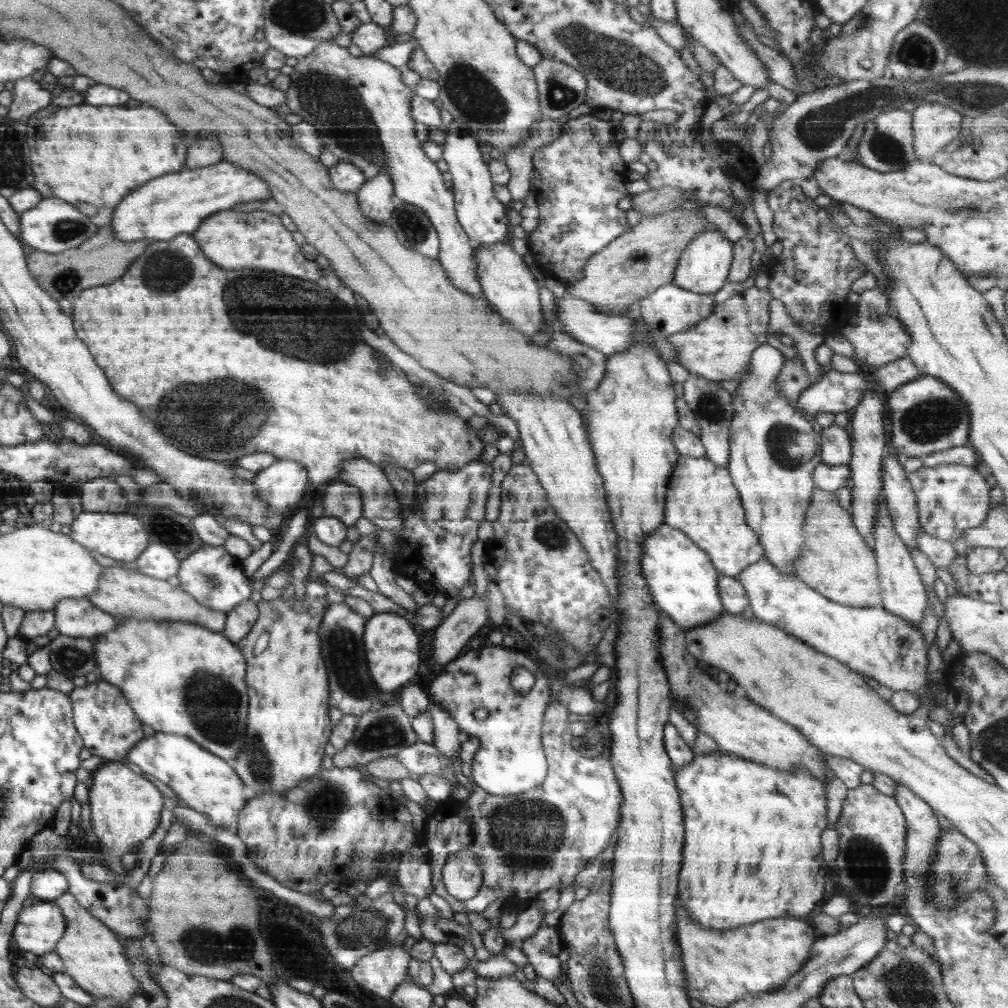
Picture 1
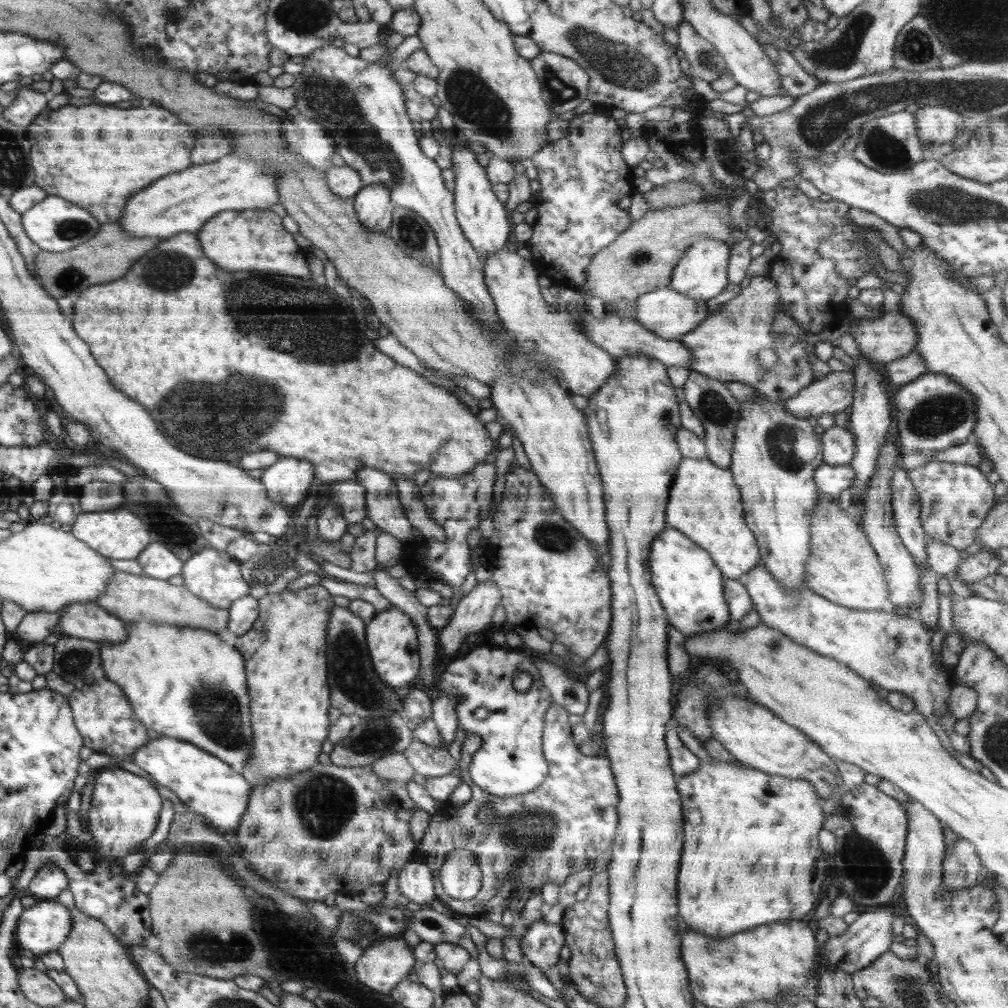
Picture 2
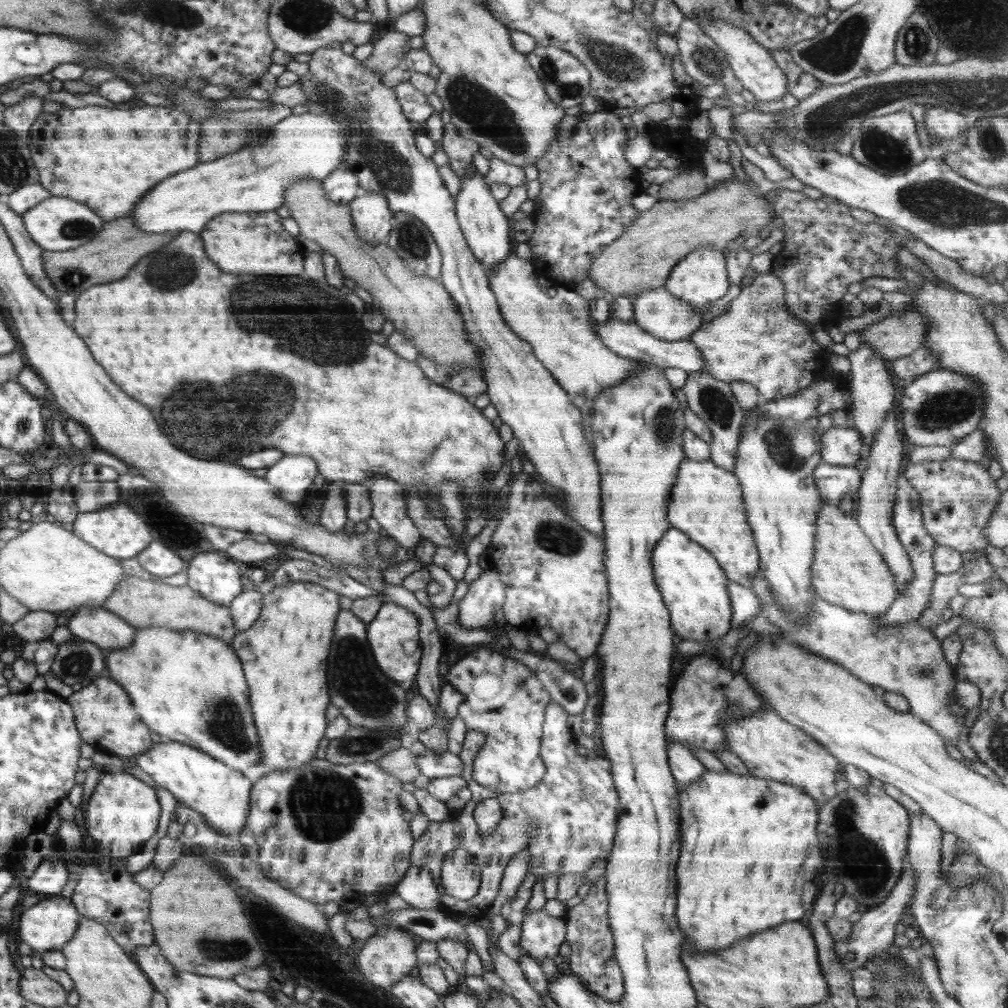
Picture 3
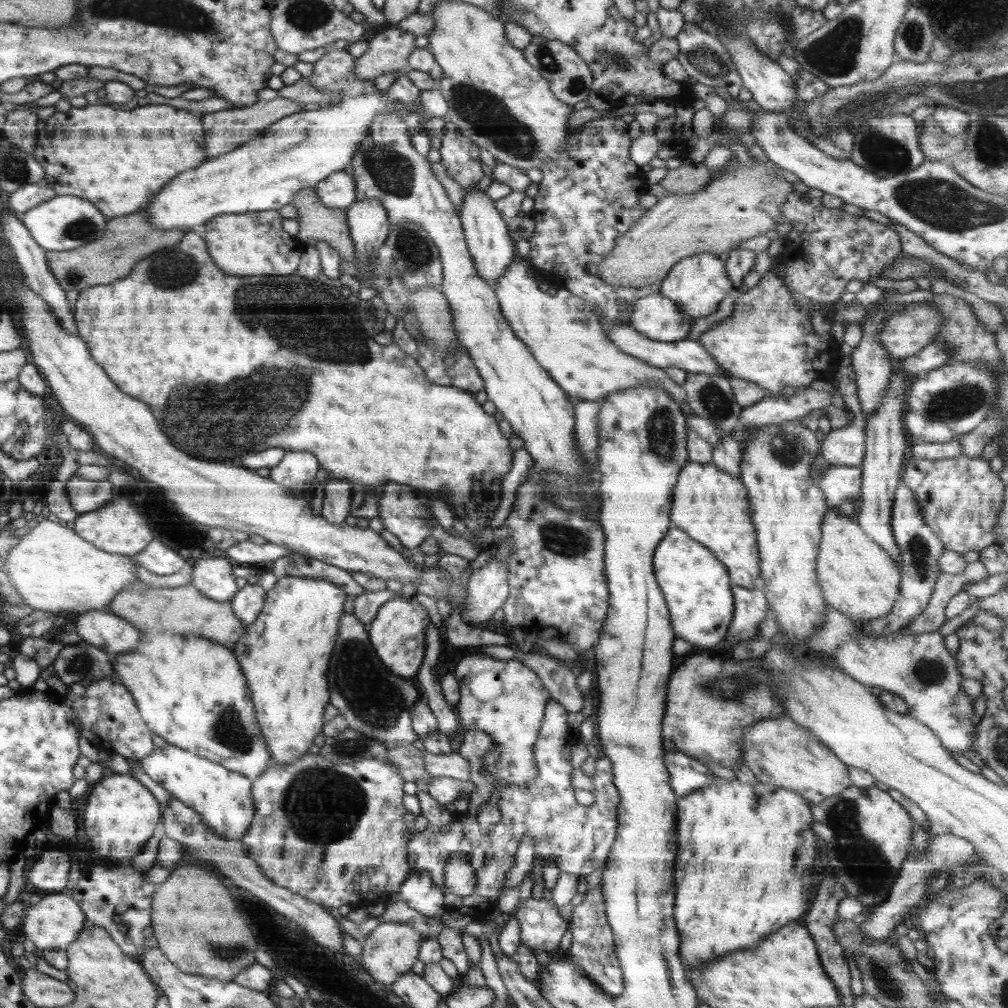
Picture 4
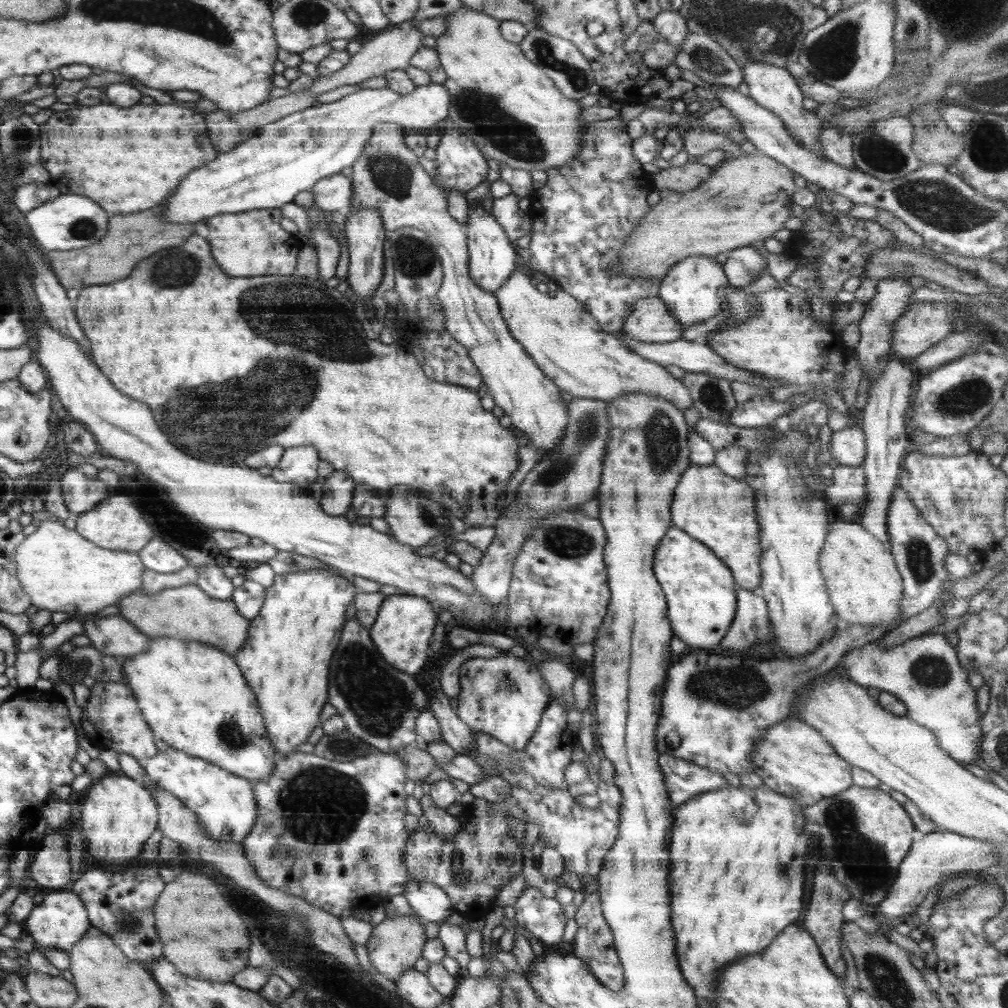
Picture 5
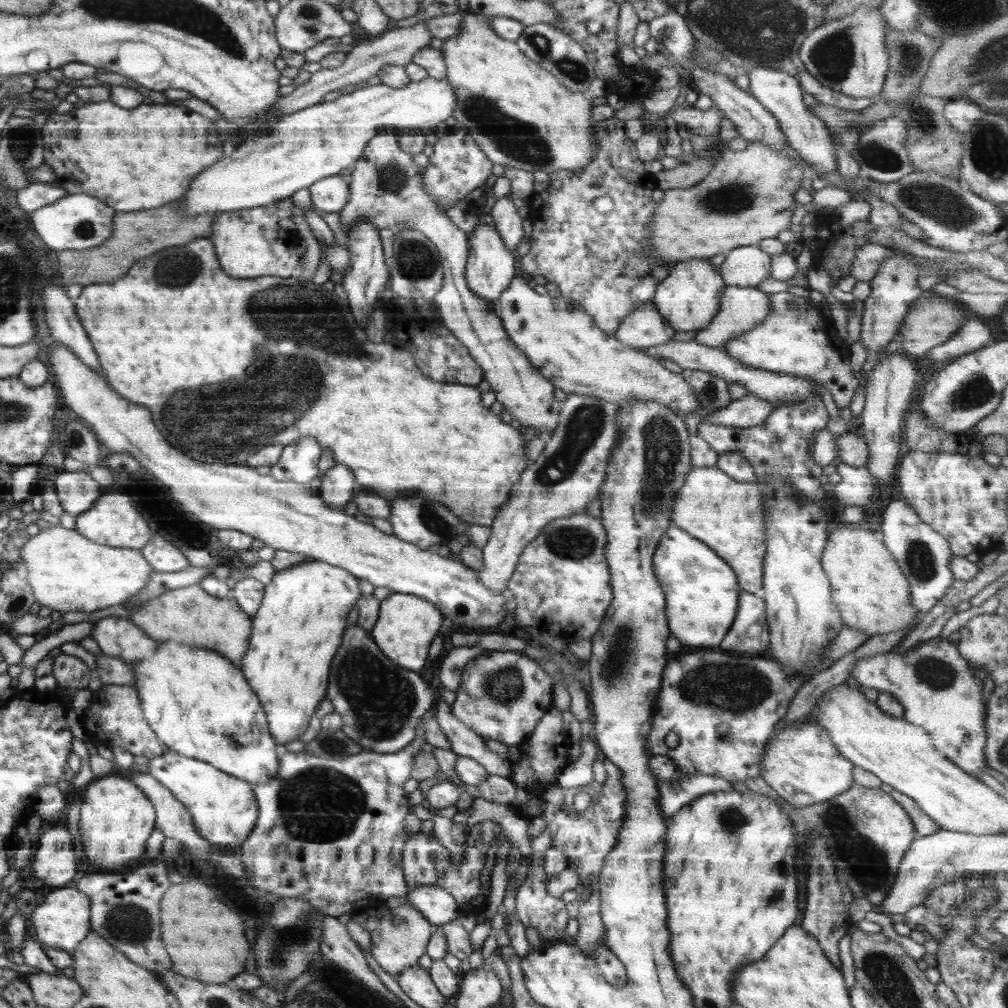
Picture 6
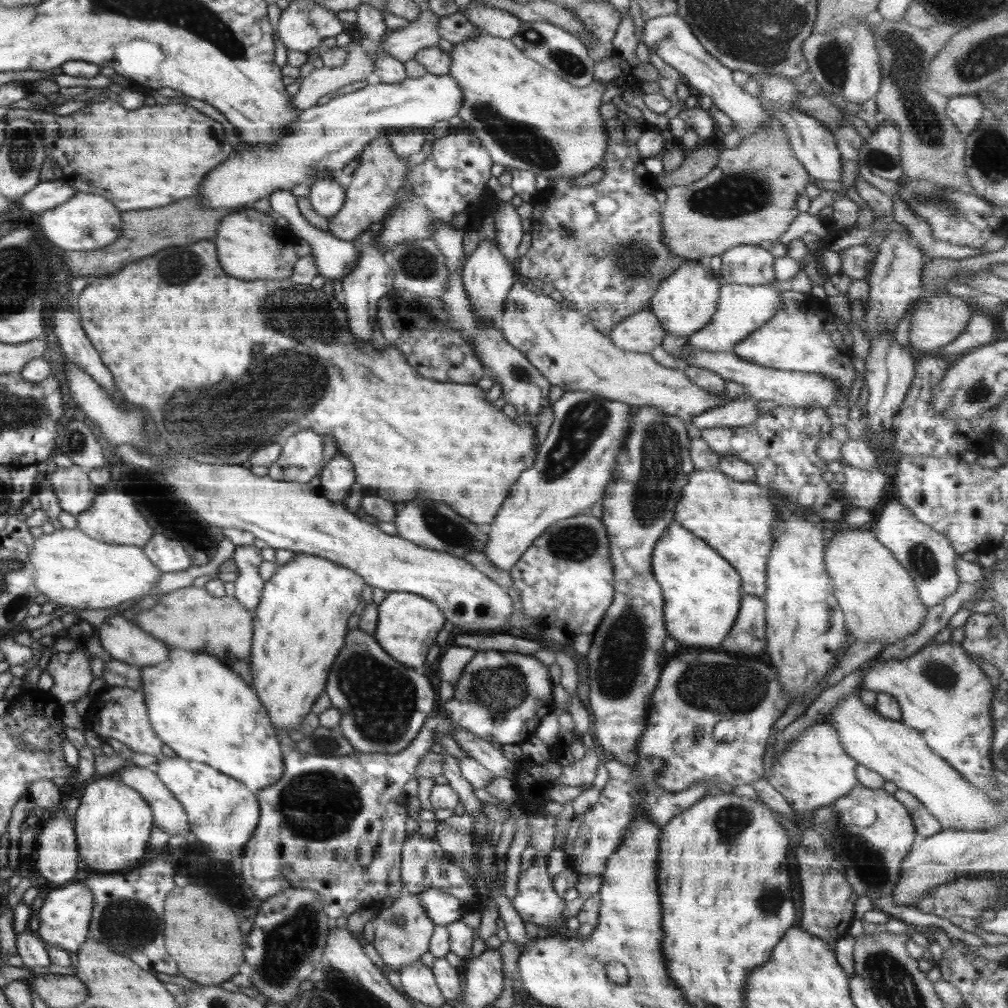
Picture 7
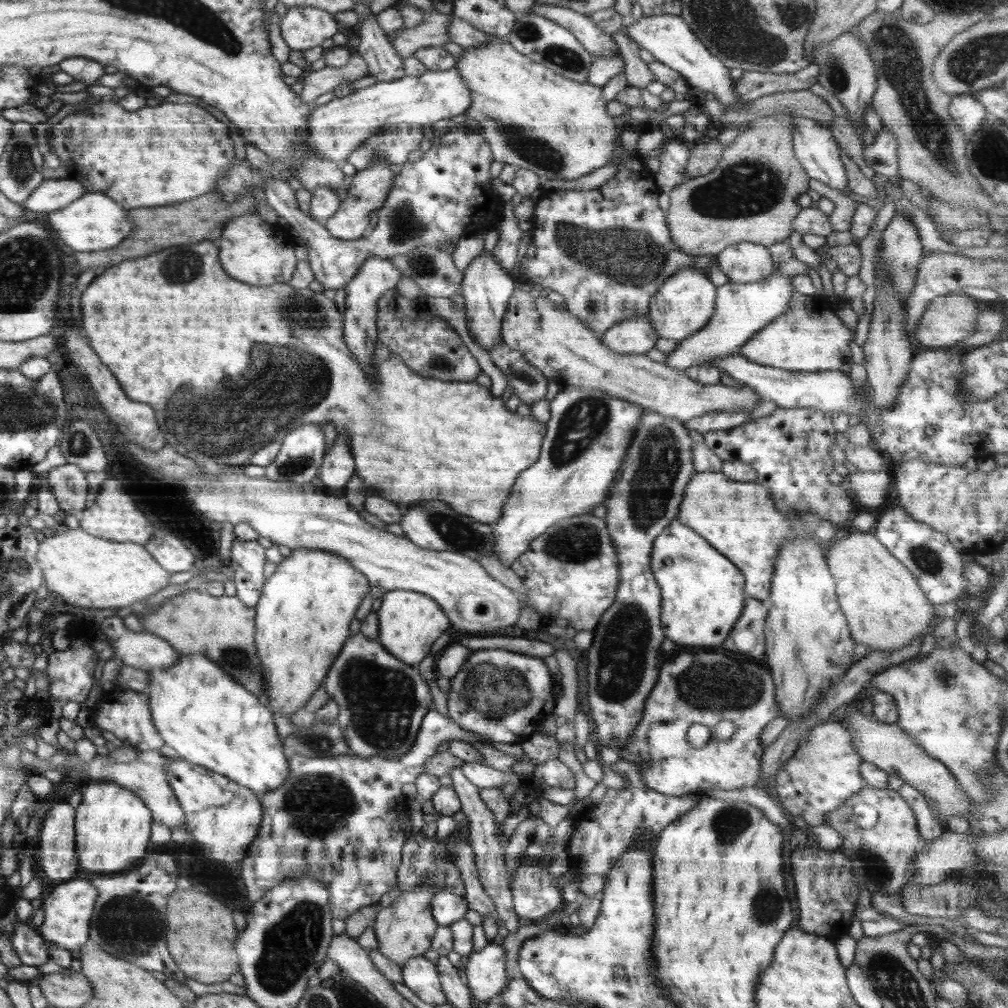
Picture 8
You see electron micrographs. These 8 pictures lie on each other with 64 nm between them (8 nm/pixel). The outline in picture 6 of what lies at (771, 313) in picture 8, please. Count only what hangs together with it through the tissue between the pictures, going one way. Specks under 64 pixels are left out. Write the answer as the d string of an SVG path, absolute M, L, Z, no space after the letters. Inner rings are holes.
M727 286L717 316L698 332L694 341L712 348L722 348L728 339L762 323L768 313L769 294L754 287Z

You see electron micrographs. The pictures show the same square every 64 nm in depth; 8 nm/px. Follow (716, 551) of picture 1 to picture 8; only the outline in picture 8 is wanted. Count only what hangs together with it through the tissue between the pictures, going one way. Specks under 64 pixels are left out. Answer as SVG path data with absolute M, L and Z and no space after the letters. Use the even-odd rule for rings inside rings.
M721 470L694 473L686 485L677 519L689 526L711 546L724 554L744 574L744 592L766 602L769 600L772 571L778 549L791 536L803 536L818 541L825 550L836 541L836 524L814 513L798 514L795 518L781 514L770 499L769 490L758 482L729 479Z

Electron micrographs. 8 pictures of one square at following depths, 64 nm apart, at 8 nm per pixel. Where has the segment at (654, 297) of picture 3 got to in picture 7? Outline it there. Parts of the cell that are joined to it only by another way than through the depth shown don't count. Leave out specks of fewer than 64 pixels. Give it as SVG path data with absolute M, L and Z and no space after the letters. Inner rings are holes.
M649 308L631 314L608 335L612 343L622 350L650 353L662 345L667 331Z

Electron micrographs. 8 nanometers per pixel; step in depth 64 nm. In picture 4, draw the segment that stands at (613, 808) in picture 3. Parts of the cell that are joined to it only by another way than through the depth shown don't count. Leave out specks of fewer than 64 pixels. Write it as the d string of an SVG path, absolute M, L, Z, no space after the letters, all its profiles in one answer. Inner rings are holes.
M550 700L546 705L542 726L540 726L539 738L535 743L533 753L539 771L538 776L534 778L532 783L526 784L524 787L508 787L505 785L497 787L498 792L500 792L498 804L500 806L500 813L502 813L502 820L490 832L478 829L477 811L482 803L486 803L486 801L491 799L494 787L494 784L489 782L491 777L482 771L482 762L484 762L484 758L487 758L486 754L488 754L489 758L496 756L491 754L491 748L493 748L494 742L488 734L479 730L469 730L463 734L463 743L456 753L460 754L468 762L470 768L469 781L476 786L476 790L470 796L469 808L465 813L456 814L452 823L446 825L444 830L434 830L427 826L421 832L410 832L411 838L407 846L408 864L411 866L411 872L418 872L419 874L428 872L431 875L433 885L442 889L444 900L446 900L446 908L458 911L460 914L464 914L464 916L471 916L474 920L482 920L488 917L497 907L497 896L503 888L507 871L510 870L514 862L514 853L517 851L520 842L522 842L522 838L528 832L532 832L534 850L536 854L540 854L540 862L544 864L546 860L550 860L550 862L556 862L558 860L558 866L556 868L560 873L585 877L590 875L592 871L603 871L605 868L608 854L610 854L612 845L617 837L617 807L620 803L619 792L612 782L611 763L606 757L599 758L596 760L594 776L590 777L590 780L592 780L591 792L594 794L594 802L590 806L582 806L582 804L578 804L576 801L571 778L572 771L574 770L571 764L571 746L577 741L578 737L568 727L567 713L566 708L562 704L558 704L558 702ZM453 850L462 851L470 855L470 865L476 870L476 889L474 889L474 892L470 896L464 896L464 898L452 894L444 885L444 868Z

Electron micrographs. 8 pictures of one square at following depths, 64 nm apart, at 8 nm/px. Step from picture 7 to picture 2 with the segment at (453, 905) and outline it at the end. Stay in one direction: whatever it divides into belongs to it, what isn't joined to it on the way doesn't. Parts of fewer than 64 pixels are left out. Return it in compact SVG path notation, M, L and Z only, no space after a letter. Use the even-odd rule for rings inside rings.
M416 852L399 871L398 881L400 892L412 902L431 906L433 899L439 895L434 890L429 866L416 859Z

